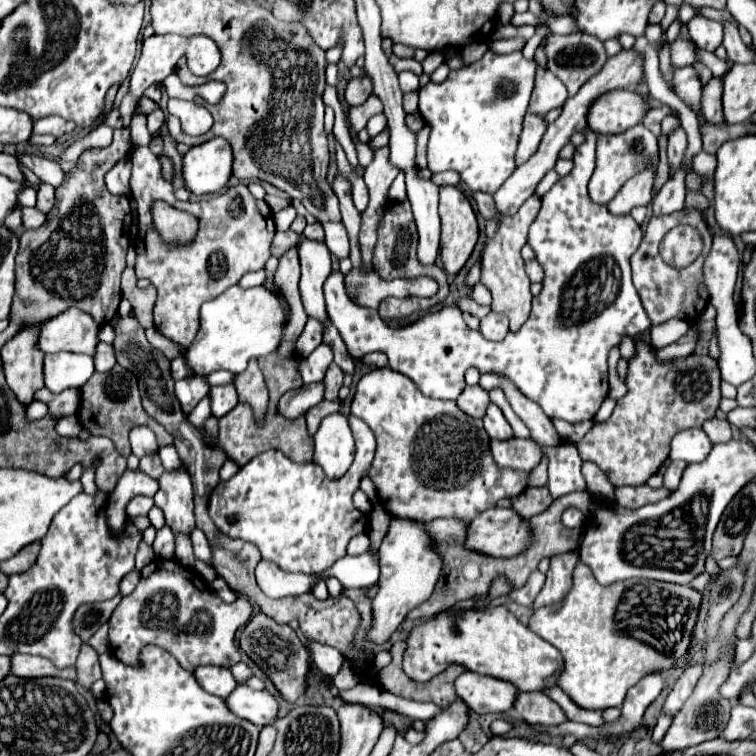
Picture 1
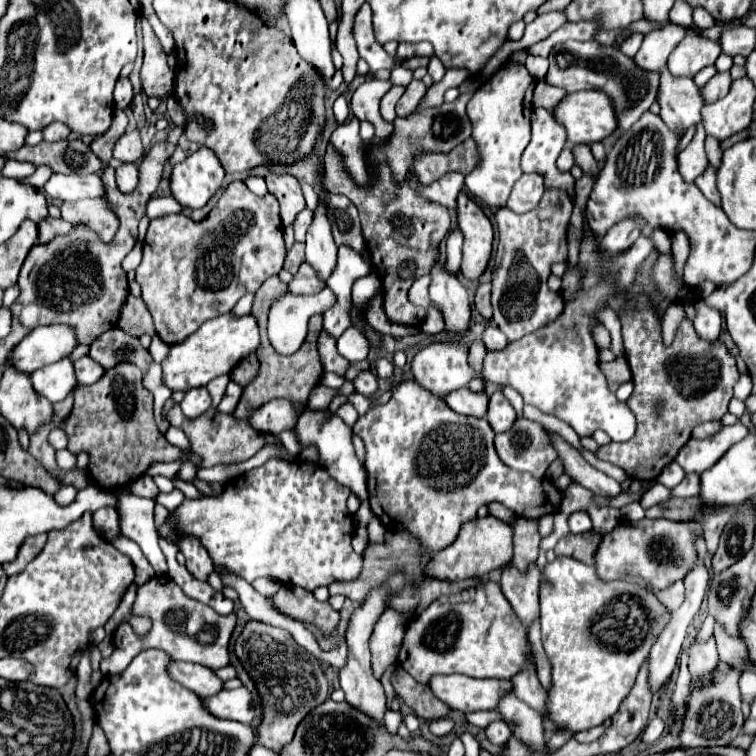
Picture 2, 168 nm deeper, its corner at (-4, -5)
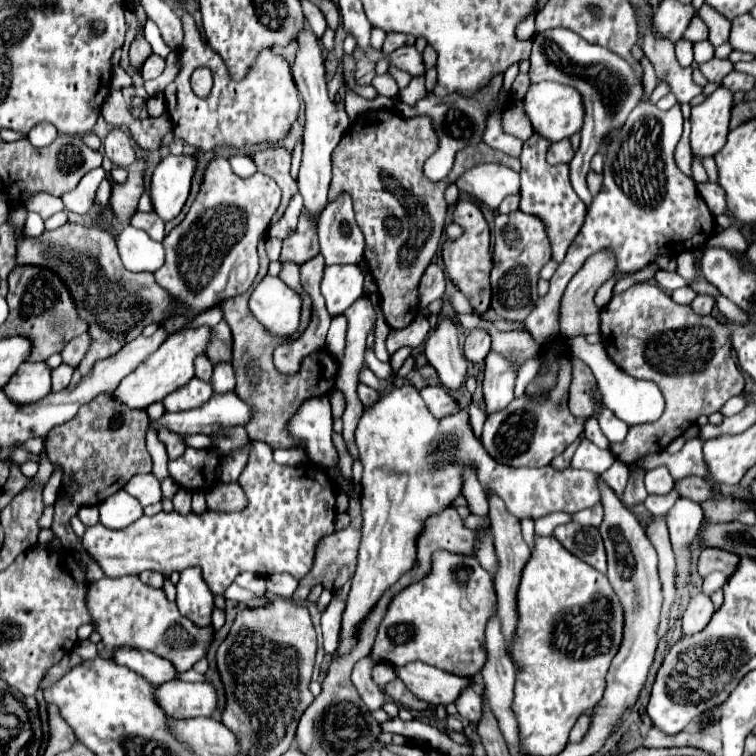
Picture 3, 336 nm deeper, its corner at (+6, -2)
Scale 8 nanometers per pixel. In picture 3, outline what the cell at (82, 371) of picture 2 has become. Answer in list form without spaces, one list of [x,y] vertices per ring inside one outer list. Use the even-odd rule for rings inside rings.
[[[61,363],[57,369],[53,369],[53,391],[61,391],[63,387],[67,387],[73,371],[75,367],[69,367],[67,363]]]

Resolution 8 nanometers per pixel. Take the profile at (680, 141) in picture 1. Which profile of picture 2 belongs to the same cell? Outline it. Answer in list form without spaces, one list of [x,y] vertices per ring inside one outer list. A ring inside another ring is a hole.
[[[667,66],[661,70],[659,84],[659,116],[675,132],[685,132],[689,126],[701,122],[703,96],[691,78],[673,76]]]

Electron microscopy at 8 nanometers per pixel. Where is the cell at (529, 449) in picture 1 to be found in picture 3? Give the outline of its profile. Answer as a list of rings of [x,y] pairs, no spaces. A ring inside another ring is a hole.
[[[561,361],[559,385],[543,399],[543,397],[519,397],[509,403],[499,413],[487,417],[481,443],[487,453],[511,467],[545,467],[551,463],[553,457],[561,455],[567,445],[571,445],[583,431],[583,423],[575,419],[567,409],[567,395],[571,383],[571,361]]]

